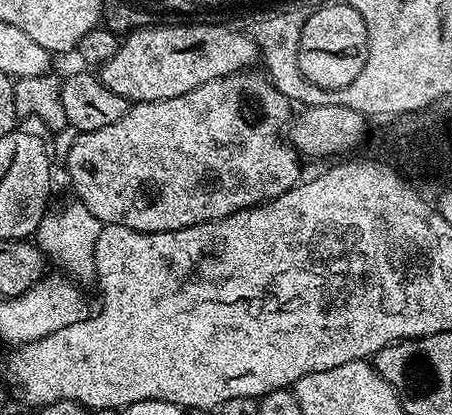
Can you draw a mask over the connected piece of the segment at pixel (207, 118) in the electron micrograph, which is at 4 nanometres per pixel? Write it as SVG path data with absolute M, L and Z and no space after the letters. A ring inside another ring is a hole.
M246 76L217 78L208 84L200 84L200 88L192 88L192 92L184 92L184 96L172 96L172 100L133 103L130 110L124 112L120 120L116 120L116 124L108 124L108 128L96 128L79 133L78 139L71 144L70 151L66 154L66 170L70 173L70 182L74 185L75 192L78 193L75 194L77 201L83 202L88 212L92 212L92 216L96 216L107 226L120 224L124 228L132 228L145 234L155 234L156 232L172 232L205 222L215 222L224 216L232 216L241 210L261 206L262 203L270 202L273 198L284 196L284 192L298 185L303 177L302 166L298 163L300 161L298 151L290 145L289 141L282 139L281 142L278 139L278 129L281 128L282 121L284 121L284 126L287 119L291 117L292 103L275 86L263 84L254 90L255 96L258 97L258 110L262 113L262 118L249 118L246 115L246 93L250 90L250 82L242 77Z

